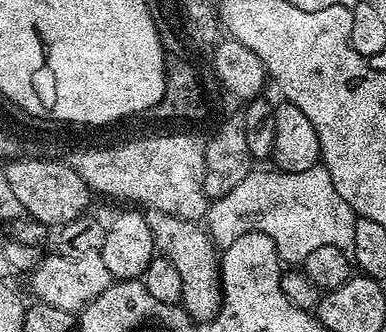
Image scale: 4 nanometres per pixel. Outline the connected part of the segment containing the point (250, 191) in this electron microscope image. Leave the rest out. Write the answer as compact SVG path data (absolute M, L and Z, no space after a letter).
M316 164L301 173L282 173L271 171L272 173L259 173L253 171L234 187L224 197L217 197L208 206L206 214L206 228L215 244L223 247L234 243L247 233L265 233L270 240L276 244L276 250L281 262L296 261L303 263L306 255L314 251L314 247L338 247L345 251L351 250L354 243L354 227L356 226L357 216L353 213L350 203L338 195L334 183L330 179L328 170L323 164Z

